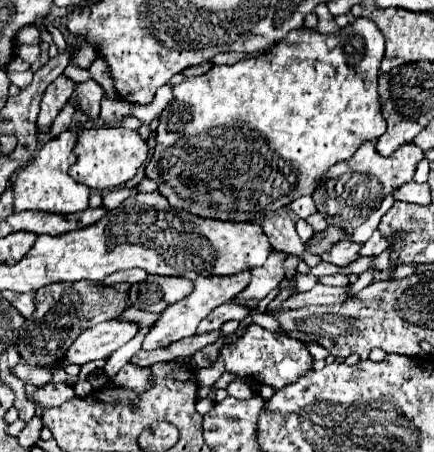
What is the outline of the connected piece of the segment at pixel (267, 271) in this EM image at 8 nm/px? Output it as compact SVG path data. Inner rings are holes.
M272 251L262 267L250 269L250 273L252 273L250 285L238 297L234 297L234 301L242 307L246 307L246 301L262 301L282 281L282 277L284 277L284 267L282 267L284 259L286 259L286 253Z

